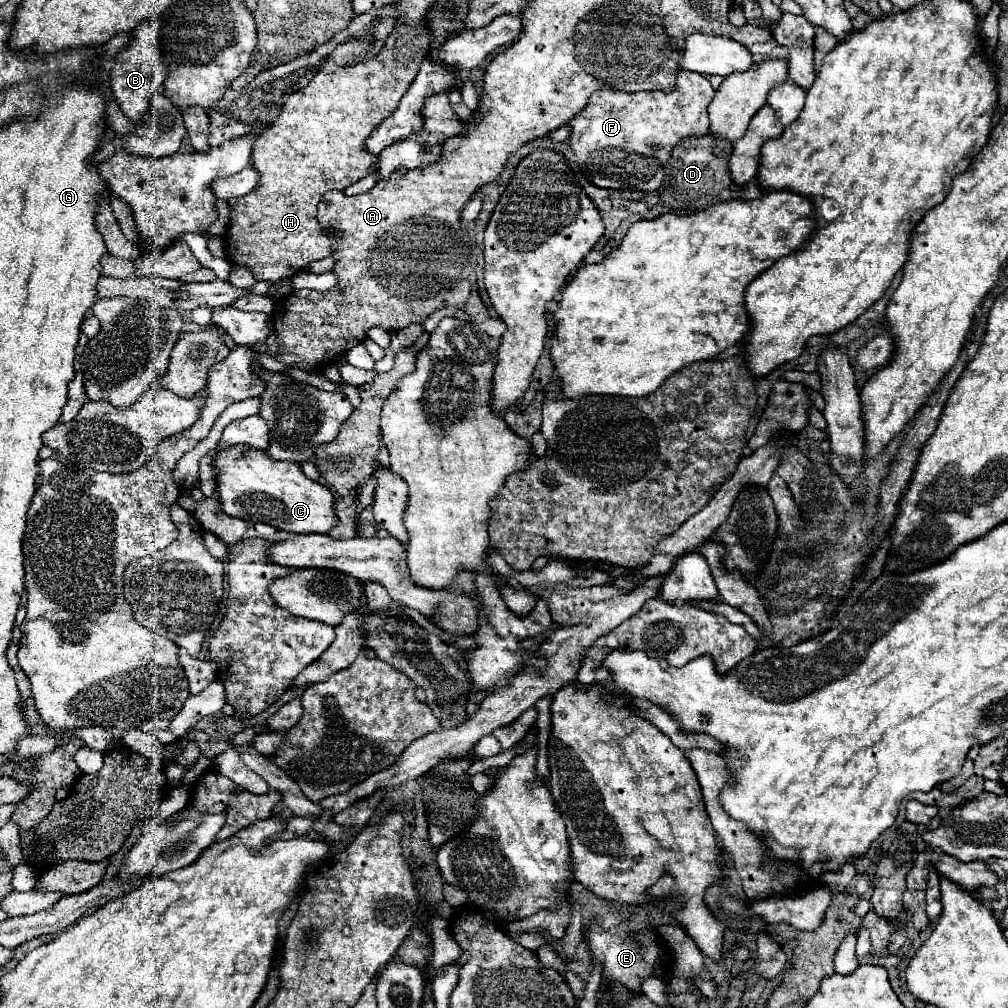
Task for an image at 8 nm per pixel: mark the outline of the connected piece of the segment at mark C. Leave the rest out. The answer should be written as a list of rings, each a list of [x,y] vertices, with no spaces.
[[[232,445],[220,449],[212,465],[216,467],[216,491],[226,515],[250,521],[268,523],[290,535],[326,533],[336,525],[334,497],[328,487],[308,479],[294,461],[274,461],[262,449]]]

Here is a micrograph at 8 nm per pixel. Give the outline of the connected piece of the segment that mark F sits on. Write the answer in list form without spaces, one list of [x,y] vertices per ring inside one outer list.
[[[678,71],[672,91],[642,91],[642,93],[624,93],[624,91],[594,91],[588,99],[588,105],[570,119],[572,133],[568,137],[570,149],[576,153],[576,163],[584,169],[586,177],[604,189],[632,189],[632,191],[656,191],[662,183],[662,163],[670,159],[672,147],[690,135],[708,133],[708,105],[714,97],[714,89],[706,77],[692,71]]]

